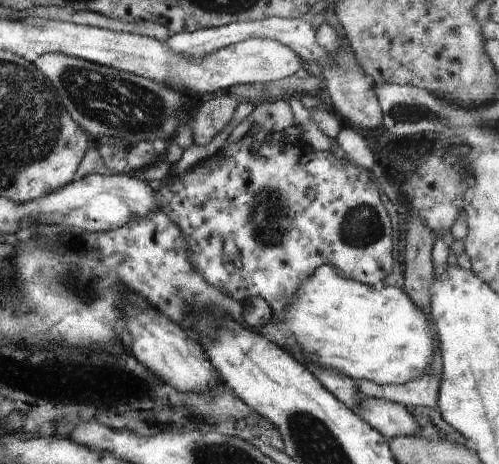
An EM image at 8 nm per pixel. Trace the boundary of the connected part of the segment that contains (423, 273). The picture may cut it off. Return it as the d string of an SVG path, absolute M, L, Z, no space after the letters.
M411 216L408 227L402 289L430 315L430 287L436 277L431 257L435 236L419 218Z

